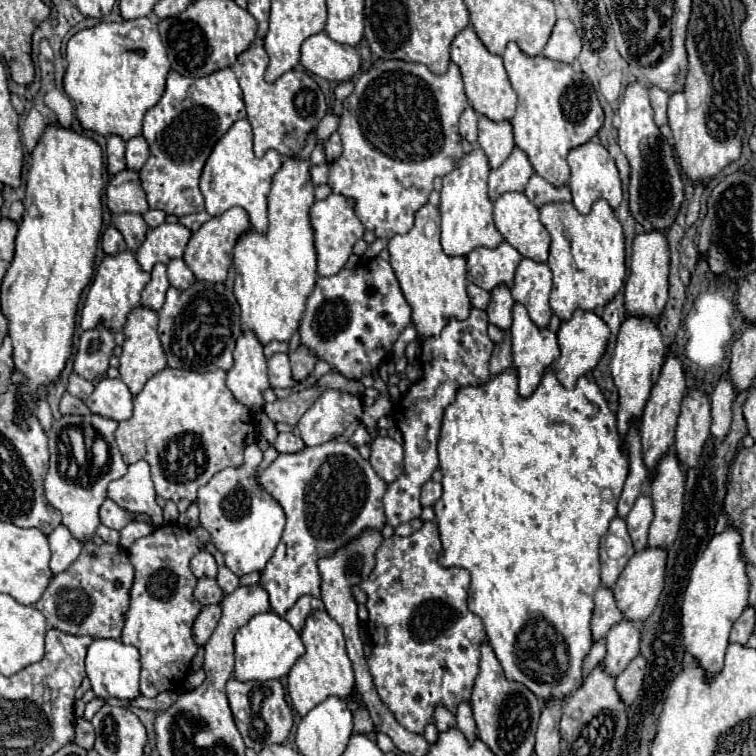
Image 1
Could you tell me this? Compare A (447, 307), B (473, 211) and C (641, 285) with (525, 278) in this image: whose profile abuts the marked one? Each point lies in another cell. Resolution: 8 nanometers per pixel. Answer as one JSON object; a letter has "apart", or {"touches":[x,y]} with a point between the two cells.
{"A":"apart","B":"apart","C":"apart"}

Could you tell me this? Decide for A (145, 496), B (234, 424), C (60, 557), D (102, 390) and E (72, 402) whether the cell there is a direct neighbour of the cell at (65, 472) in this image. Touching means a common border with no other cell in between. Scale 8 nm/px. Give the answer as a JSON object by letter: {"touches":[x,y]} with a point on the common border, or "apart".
{"A":{"touches":[115,480]},"B":{"touches":[118,447]},"C":{"touches":[72,533]},"D":{"touches":[105,417]},"E":{"touches":[76,414]}}

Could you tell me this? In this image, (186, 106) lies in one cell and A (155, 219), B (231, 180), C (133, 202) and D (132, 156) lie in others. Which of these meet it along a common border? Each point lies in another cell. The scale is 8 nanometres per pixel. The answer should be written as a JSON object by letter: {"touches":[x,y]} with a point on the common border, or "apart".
{"A":{"touches":[158,209]},"B":{"touches":[208,158]},"C":{"touches":[143,190]},"D":{"touches":[148,150]}}

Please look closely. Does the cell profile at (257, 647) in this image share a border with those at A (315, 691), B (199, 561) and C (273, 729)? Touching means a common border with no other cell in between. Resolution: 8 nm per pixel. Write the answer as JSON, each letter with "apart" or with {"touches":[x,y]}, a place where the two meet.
{"A":{"touches":[301,656]},"B":"apart","C":{"touches":[254,680]}}

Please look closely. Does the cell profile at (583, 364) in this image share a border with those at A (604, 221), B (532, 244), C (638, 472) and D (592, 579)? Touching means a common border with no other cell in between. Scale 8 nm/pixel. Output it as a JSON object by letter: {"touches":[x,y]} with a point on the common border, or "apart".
{"A":{"touches":[582,310]},"B":"apart","C":"apart","D":{"touches":[560,382]}}

